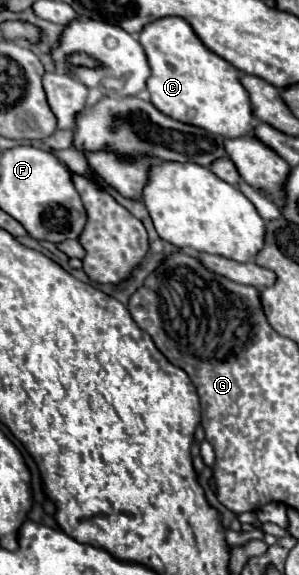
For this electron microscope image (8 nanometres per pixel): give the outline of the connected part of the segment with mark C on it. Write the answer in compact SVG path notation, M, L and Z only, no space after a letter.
M159 18L139 32L139 42L151 66L147 92L157 110L185 124L217 132L225 138L239 138L253 130L253 106L249 92L239 82L241 72L211 52L187 20Z

